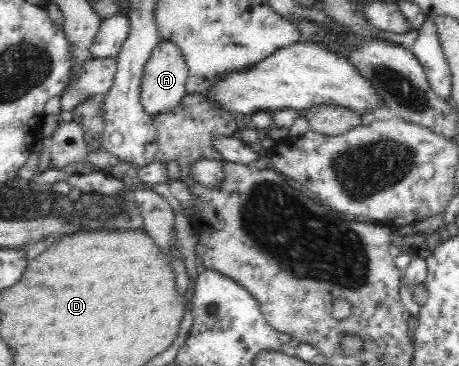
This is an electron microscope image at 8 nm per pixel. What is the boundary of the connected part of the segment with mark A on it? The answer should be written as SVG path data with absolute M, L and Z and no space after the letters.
M161 39L145 66L140 93L140 102L144 110L152 117L172 110L187 94L188 76L189 67L182 51L174 43Z

